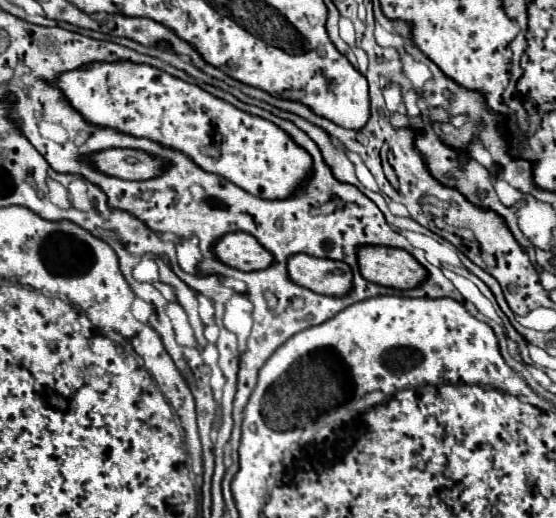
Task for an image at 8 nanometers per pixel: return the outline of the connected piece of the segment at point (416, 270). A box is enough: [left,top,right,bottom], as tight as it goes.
[357,246,425,290]

